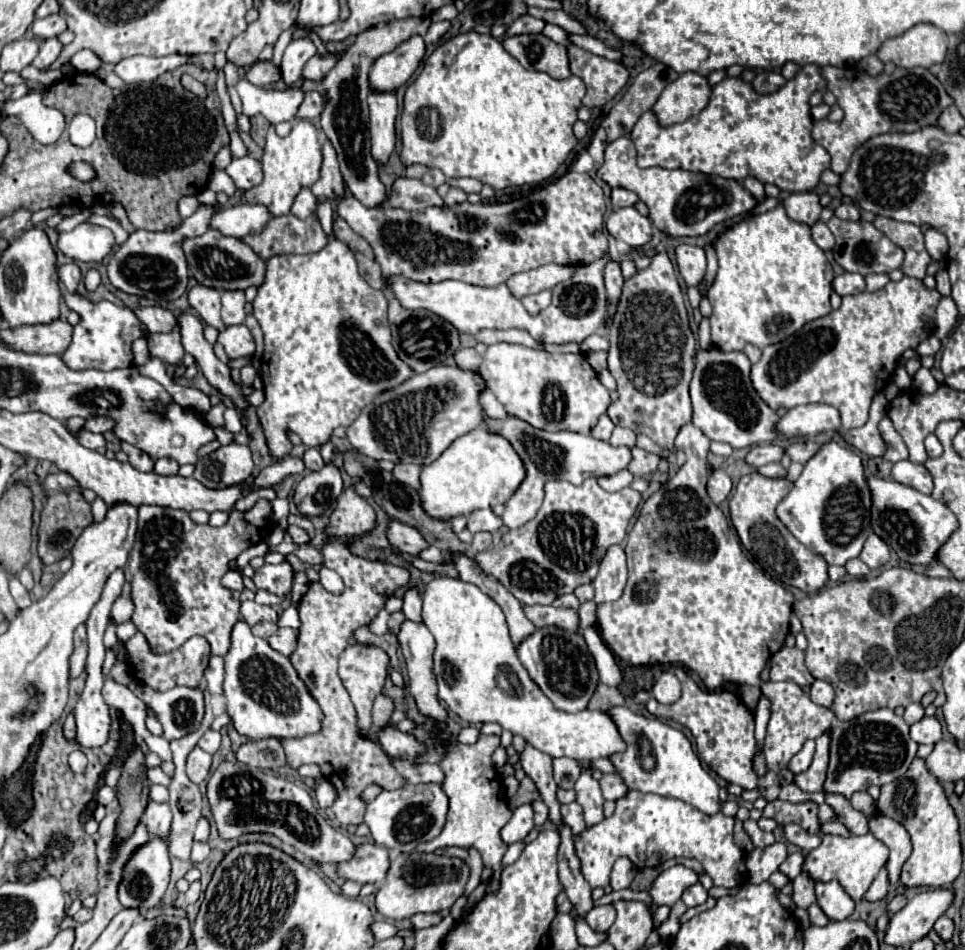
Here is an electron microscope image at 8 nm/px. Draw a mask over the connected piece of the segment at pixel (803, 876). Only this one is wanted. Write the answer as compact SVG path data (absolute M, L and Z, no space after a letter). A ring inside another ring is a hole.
M802 870L798 874L798 878L792 880L792 886L794 886L794 894L792 894L792 900L796 906L800 908L808 908L810 904L816 902L816 894L814 894L814 880L806 874L806 870Z

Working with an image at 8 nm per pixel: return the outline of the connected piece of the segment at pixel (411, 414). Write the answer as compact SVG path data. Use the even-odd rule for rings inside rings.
M434 366L422 374L414 374L404 384L382 392L370 402L360 416L348 426L350 444L368 458L390 460L390 462L410 462L410 464L430 464L434 462L456 438L484 424L484 410L480 406L480 394L486 390L486 380L472 370L462 370L458 366Z

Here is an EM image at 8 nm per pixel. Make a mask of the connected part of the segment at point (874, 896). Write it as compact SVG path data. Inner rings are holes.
M886 868L880 870L880 874L874 878L872 886L868 888L868 892L864 894L864 900L868 902L876 902L876 900L882 900L888 892L888 876L886 876Z

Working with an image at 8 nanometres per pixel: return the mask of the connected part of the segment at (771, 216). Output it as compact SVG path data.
M784 206L736 222L716 240L718 272L708 288L712 304L712 344L742 350L746 344L766 348L798 332L806 322L832 312L832 266L814 244L810 228L792 222Z

